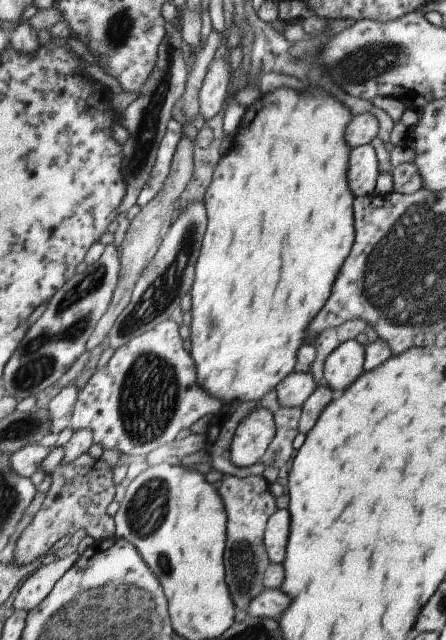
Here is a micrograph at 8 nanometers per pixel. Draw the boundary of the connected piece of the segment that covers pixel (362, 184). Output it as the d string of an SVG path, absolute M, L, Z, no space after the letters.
M363 144L351 149L347 163L347 181L355 197L373 194L379 174L378 159L373 145Z

